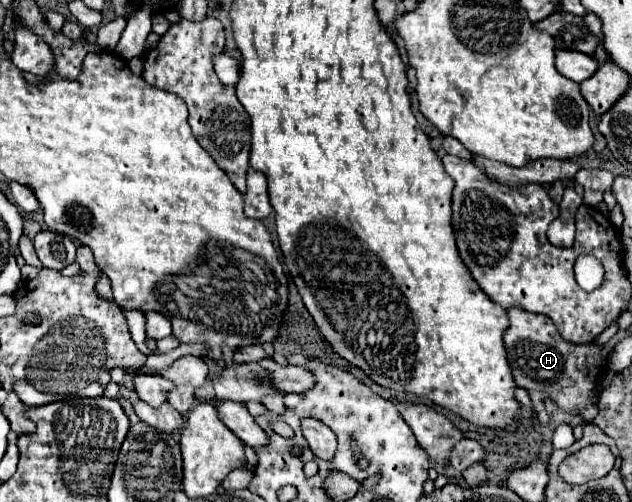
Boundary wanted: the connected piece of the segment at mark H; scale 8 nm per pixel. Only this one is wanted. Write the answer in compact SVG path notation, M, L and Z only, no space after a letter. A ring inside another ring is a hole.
M519 308L509 310L509 328L505 332L505 348L509 356L509 366L519 388L525 388L531 394L535 410L543 408L543 402L549 398L561 410L581 416L585 422L591 422L597 416L597 396L595 388L599 378L607 372L607 360L601 354L601 344L571 344L561 338L551 318L543 314L531 314ZM595 346L597 346L597 370L595 370Z

